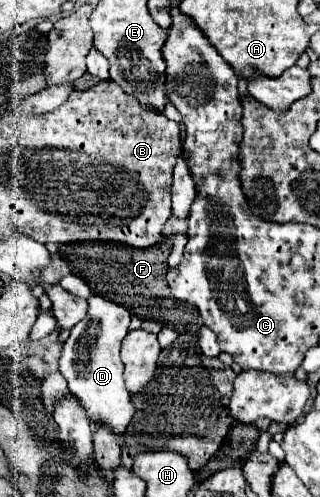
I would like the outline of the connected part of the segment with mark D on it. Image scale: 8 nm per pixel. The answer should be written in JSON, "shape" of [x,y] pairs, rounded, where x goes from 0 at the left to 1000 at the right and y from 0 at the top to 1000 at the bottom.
{"shape":[[[278,596],[278,632],[222,664],[184,720],[184,744],[216,769],[216,789],[247,805],[253,821],[272,829],[284,853],[316,853],[353,873],[384,877],[422,833],[409,813],[409,793],[391,781],[384,728],[372,720],[372,700],[403,668],[409,632],[397,620],[328,604],[322,596]]]}

